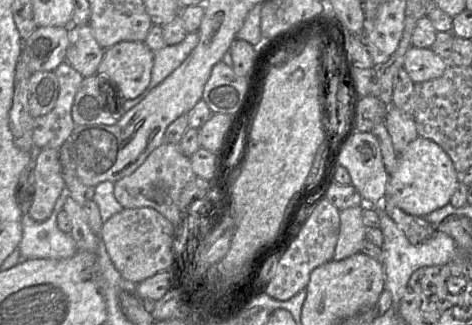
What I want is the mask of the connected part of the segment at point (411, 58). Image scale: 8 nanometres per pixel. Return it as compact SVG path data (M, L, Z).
M411 46L404 56L404 69L414 83L441 77L448 62L434 53L431 48Z

